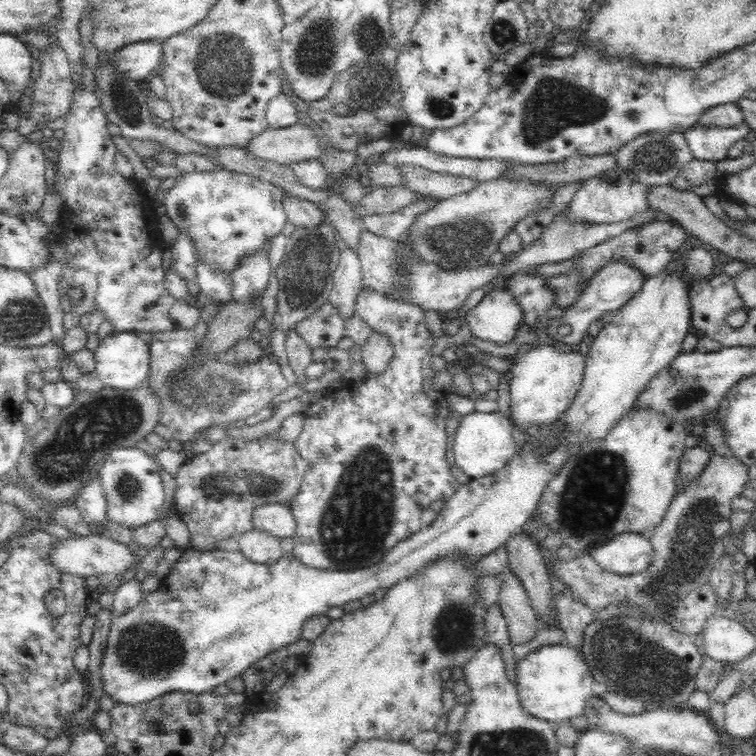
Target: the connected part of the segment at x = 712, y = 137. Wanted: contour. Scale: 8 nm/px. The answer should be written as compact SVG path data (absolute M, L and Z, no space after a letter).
M696 123L683 133L691 154L696 159L720 161L727 157L728 149L751 128L746 124L736 126L702 126Z

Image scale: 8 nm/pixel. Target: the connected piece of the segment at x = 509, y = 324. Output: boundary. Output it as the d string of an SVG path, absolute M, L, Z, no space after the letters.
M503 288L480 297L477 306L463 314L472 336L488 340L490 344L510 344L525 323L517 297Z

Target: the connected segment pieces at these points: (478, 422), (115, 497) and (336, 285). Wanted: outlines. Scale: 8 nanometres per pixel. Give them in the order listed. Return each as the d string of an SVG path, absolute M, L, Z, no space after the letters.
M500 411L465 414L454 436L453 454L456 464L471 479L482 478L504 468L515 455L517 444L512 438L512 423Z
M137 447L116 448L105 458L98 475L106 493L107 518L111 522L132 529L158 518L164 504L164 487L160 467L152 455Z
M342 246L339 263L333 272L333 286L328 303L335 307L342 320L355 314L362 280L359 256L348 247Z

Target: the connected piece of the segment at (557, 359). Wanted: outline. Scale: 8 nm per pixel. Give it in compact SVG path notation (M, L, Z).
M538 345L517 359L509 380L510 410L514 424L550 425L558 422L563 412L570 408L581 387L585 356L580 351L560 351L550 345Z

